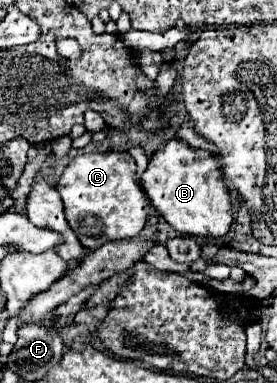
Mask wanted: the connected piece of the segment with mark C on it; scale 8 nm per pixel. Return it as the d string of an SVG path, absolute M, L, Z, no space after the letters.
M90 152L76 156L58 180L58 192L64 202L64 214L84 248L96 250L104 242L134 238L142 232L150 214L150 200L146 198L138 178L136 164L128 152Z

